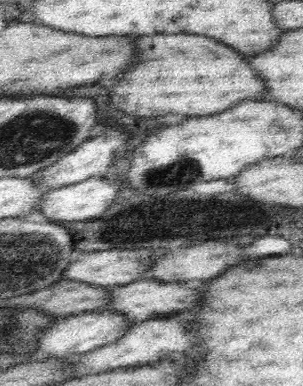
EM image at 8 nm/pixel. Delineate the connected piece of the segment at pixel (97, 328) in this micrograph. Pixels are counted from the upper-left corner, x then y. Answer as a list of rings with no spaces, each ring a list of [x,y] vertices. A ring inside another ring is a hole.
[[[101,309],[100,311],[86,311],[78,315],[70,315],[66,319],[52,324],[52,328],[46,328],[38,342],[38,350],[30,356],[30,361],[45,361],[50,357],[68,357],[92,352],[100,346],[108,346],[118,342],[131,328],[133,322],[128,321],[122,313]]]

